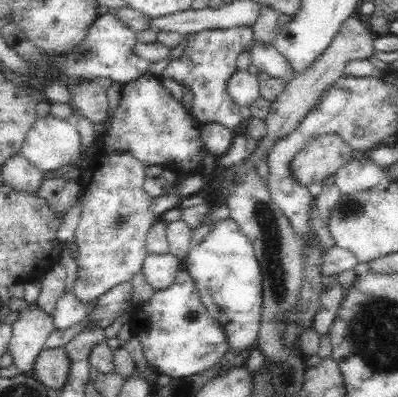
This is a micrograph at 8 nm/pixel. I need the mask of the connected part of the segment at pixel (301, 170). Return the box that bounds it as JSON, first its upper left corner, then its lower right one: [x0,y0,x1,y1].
[289,133,354,187]

